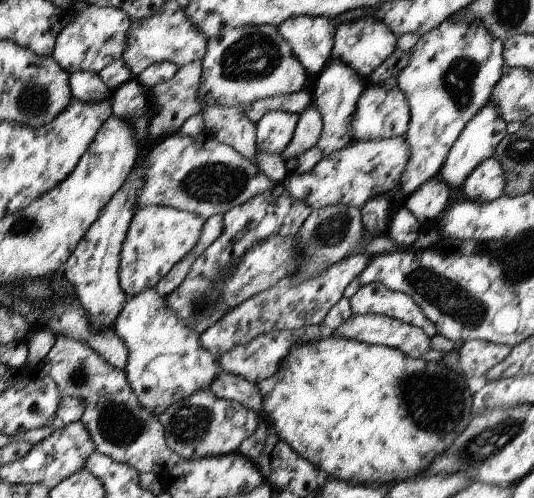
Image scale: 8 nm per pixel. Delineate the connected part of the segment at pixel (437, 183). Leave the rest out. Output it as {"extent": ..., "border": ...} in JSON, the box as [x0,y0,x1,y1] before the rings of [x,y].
{"extent":[403,177,449,223],"border":[[[431,177],[414,193],[404,199],[403,204],[416,216],[420,223],[436,220],[449,205],[449,187],[438,178]]]}

